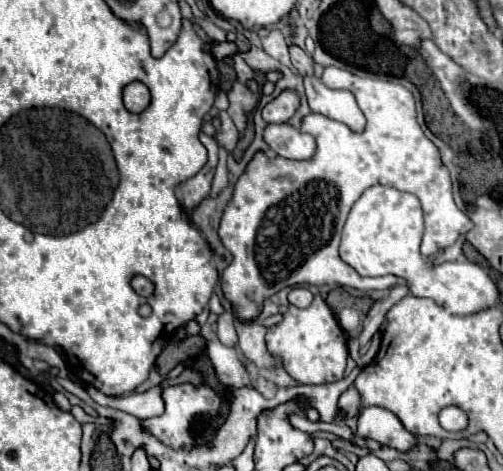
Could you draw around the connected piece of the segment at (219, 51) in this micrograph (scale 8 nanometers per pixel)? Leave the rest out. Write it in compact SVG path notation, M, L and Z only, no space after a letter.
M215 42L212 45L212 54L215 56L217 61L222 61L222 59L226 56L230 56L234 54L237 50L237 46L235 42Z

